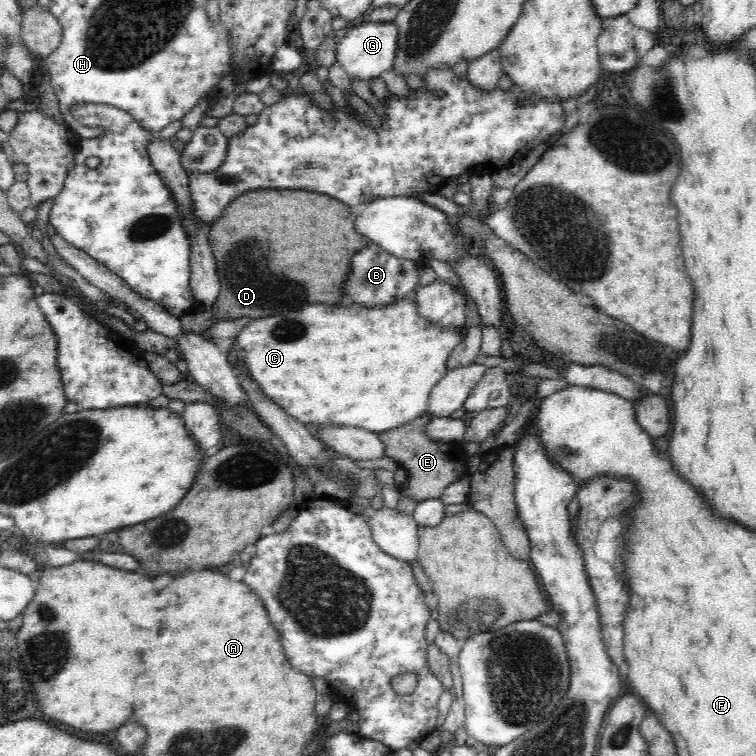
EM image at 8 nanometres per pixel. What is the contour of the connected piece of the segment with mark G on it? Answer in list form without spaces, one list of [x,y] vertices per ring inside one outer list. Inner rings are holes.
[[[394,21],[365,22],[350,29],[346,36],[339,40],[336,48],[336,61],[348,78],[357,78],[369,82],[371,78],[378,78],[383,72],[393,68],[395,52],[397,50],[398,29]]]

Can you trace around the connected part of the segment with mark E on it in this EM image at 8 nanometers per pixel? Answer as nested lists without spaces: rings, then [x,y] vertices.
[[[424,413],[398,428],[377,434],[384,445],[385,456],[394,458],[399,467],[408,473],[407,481],[400,488],[401,494],[417,503],[428,499],[440,499],[443,490],[453,480],[460,479],[466,473],[465,456],[452,458],[440,441],[434,441],[426,435],[424,428],[430,420],[431,417]]]

